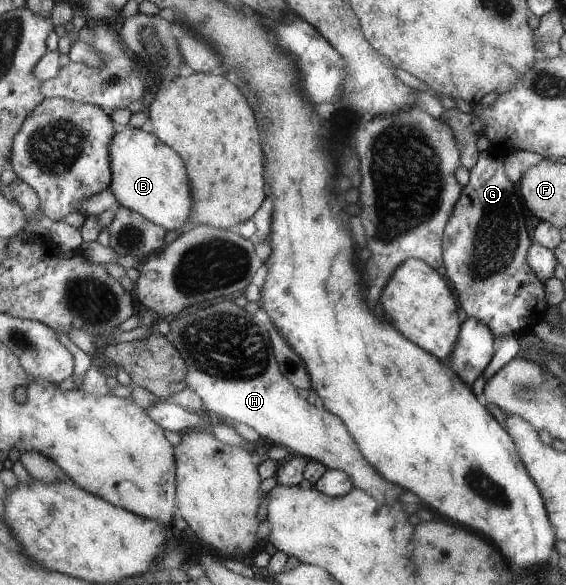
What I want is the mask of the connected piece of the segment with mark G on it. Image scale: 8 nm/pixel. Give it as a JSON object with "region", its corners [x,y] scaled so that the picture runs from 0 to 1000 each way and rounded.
{"region":[[[875,258],[848,260],[829,297],[830,309],[786,390],[783,470],[807,503],[823,538],[857,550],[871,564],[880,585],[887,574],[905,569],[917,574],[935,556],[961,549],[972,523],[965,516],[961,480],[951,475],[933,448],[935,427],[943,415],[929,390],[935,361],[922,344],[915,315],[901,304],[890,265]]]}

